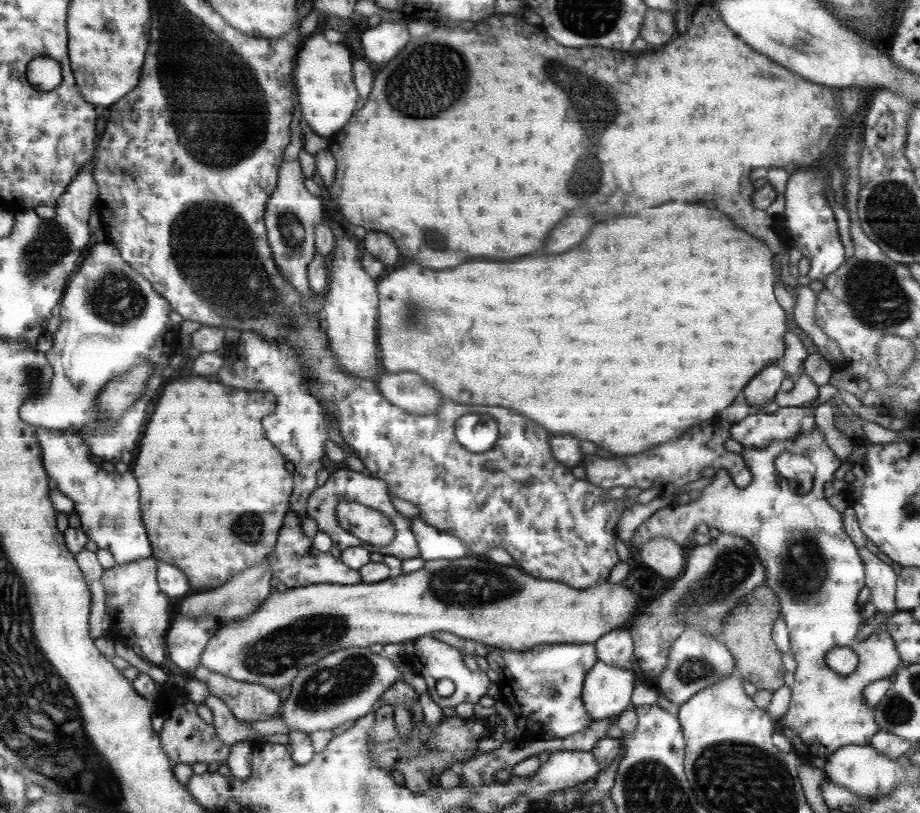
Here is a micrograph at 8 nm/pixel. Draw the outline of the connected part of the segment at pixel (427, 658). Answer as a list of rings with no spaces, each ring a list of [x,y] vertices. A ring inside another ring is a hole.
[[[425,635],[417,639],[411,638],[401,643],[403,647],[402,659],[409,662],[412,666],[412,670],[417,675],[423,677],[426,684],[426,692],[431,697],[431,700],[437,704],[441,709],[445,707],[454,708],[462,702],[469,702],[475,704],[482,696],[486,695],[487,686],[489,686],[489,679],[485,672],[477,669],[476,671],[469,671],[463,663],[463,652],[460,649],[447,645],[432,635]],[[441,678],[447,678],[454,684],[454,691],[451,696],[447,698],[441,698],[435,693],[435,683]]]

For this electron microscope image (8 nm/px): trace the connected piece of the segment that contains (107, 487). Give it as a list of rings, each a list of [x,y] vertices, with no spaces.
[[[37,427],[37,435],[38,441],[42,445],[43,464],[46,465],[46,471],[51,480],[56,482],[57,488],[73,500],[76,505],[75,513],[80,519],[80,527],[97,544],[98,548],[103,548],[103,550],[112,553],[117,565],[153,557],[153,548],[151,548],[151,542],[147,536],[147,528],[143,524],[143,516],[139,514],[141,490],[139,490],[139,482],[137,482],[135,474],[133,472],[127,472],[127,474],[118,474],[116,471],[107,472],[101,466],[93,463],[91,461],[92,452],[80,430],[59,431]]]

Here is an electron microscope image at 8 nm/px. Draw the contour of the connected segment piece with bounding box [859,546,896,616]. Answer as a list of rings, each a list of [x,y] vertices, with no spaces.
[[[863,546],[859,549],[859,556],[866,564],[866,585],[870,590],[871,604],[876,612],[890,616],[896,610],[894,603],[896,574],[889,565],[885,565]]]

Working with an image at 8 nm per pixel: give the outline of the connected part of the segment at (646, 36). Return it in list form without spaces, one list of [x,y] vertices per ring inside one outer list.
[[[647,8],[646,18],[636,35],[652,50],[655,46],[669,43],[677,35],[673,12]]]

